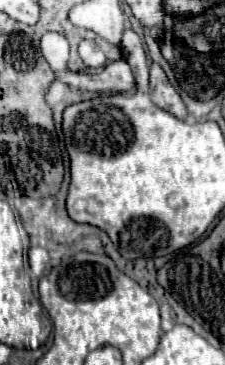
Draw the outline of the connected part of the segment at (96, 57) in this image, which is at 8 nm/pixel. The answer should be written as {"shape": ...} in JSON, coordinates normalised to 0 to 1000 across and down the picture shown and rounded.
{"shape":[[[396,107],[360,112],[360,123],[351,123],[351,151],[360,151],[360,162],[378,167],[378,178],[387,178],[396,189],[440,189],[440,184],[458,184],[458,178],[476,173],[467,145],[440,134],[440,123],[431,123],[422,112],[396,112]]]}

